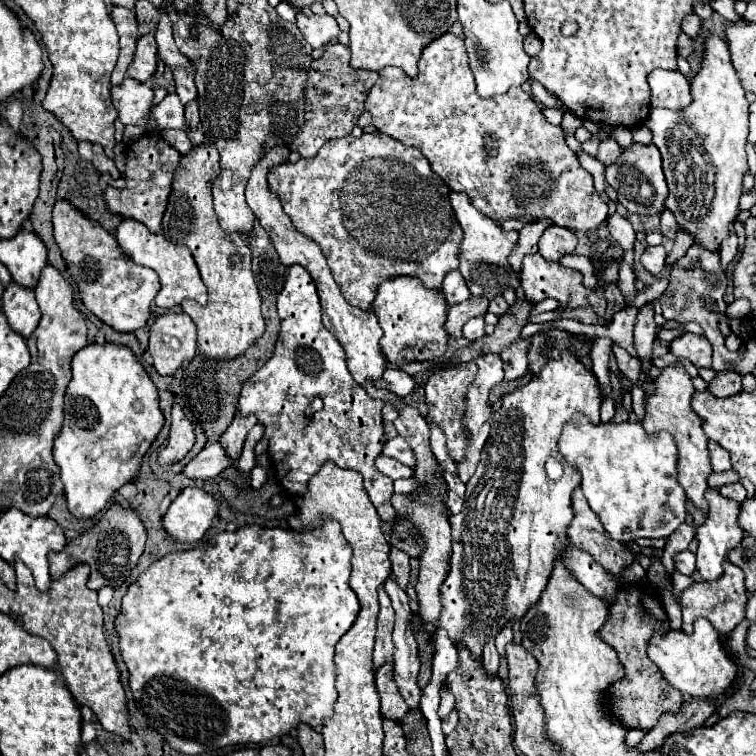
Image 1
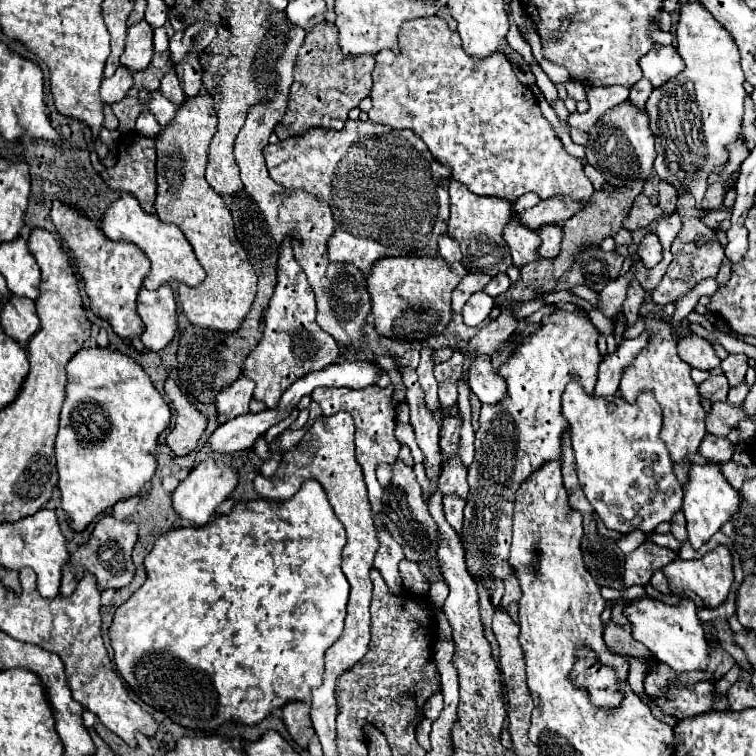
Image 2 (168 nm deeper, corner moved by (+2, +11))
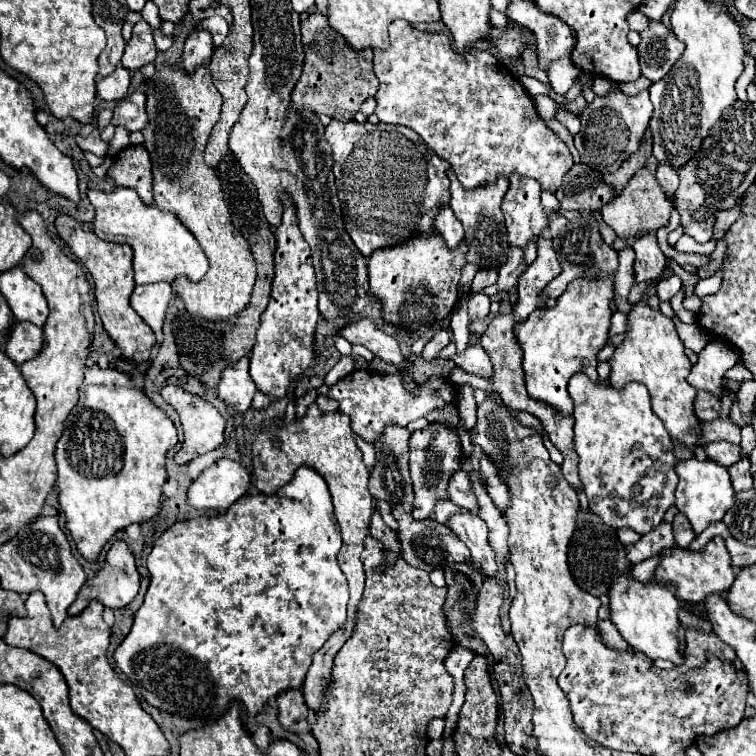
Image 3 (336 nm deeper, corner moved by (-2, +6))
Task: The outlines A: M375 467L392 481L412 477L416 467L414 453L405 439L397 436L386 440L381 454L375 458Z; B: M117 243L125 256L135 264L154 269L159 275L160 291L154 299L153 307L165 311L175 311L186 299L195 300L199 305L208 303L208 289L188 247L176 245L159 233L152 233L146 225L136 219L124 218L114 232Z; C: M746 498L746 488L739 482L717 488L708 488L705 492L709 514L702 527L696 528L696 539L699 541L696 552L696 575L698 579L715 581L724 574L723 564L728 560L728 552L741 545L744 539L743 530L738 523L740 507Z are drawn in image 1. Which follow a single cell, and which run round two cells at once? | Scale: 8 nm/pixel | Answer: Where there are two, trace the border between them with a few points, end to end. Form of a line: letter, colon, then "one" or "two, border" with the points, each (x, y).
A: two, border (381, 454), (394, 457), (412, 468)
B: one
C: two, border (718, 489), (726, 498), (735, 500), (740, 504)

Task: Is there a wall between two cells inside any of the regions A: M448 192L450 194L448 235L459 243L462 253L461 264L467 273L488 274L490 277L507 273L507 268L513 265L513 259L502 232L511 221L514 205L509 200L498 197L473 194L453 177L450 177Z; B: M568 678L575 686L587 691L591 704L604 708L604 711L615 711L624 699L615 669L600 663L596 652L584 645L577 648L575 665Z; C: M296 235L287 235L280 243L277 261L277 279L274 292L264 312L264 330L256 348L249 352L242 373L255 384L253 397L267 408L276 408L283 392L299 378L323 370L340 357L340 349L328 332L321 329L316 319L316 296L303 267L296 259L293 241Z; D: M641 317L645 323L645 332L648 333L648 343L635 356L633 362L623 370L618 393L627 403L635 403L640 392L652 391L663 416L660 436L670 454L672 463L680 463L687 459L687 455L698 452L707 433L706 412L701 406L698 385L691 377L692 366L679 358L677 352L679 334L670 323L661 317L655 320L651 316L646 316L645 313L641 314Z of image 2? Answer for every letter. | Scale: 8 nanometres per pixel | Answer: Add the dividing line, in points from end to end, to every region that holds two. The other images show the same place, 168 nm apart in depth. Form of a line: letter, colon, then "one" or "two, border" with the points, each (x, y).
A: one
B: one
C: one
D: one

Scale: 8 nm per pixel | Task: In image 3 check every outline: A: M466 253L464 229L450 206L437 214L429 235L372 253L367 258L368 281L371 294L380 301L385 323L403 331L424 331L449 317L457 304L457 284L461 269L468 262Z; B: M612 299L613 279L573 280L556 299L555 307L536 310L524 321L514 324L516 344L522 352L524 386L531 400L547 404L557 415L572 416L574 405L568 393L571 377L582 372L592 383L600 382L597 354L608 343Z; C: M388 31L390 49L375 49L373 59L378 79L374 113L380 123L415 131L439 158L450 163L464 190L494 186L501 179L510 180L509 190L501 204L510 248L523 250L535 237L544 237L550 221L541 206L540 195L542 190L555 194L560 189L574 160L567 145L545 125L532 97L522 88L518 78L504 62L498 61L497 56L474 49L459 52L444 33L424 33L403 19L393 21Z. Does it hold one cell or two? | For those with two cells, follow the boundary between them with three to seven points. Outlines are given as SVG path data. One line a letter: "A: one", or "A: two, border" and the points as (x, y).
A: two, border (434, 230), (449, 248), (454, 248), (463, 242)
B: one
C: two, border (510, 179), (514, 174), (529, 177), (535, 179), (542, 189)

